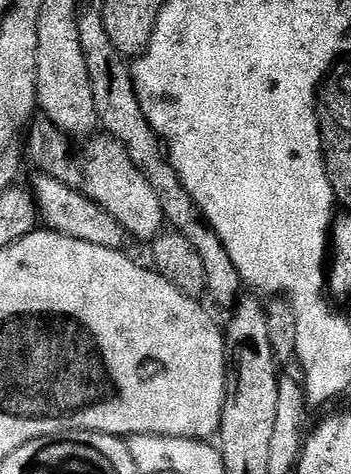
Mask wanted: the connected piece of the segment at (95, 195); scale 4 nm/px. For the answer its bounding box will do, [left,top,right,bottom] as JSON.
[27,120,167,243]

